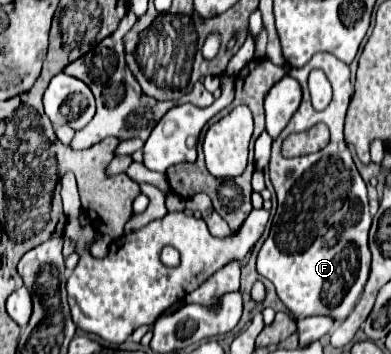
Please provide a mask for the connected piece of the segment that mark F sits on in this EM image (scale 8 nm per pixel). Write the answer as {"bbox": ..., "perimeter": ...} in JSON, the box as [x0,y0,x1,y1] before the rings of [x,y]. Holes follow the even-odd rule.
{"bbox":[257,52,371,324],"perimeter":[[[321,52],[315,54],[307,66],[293,68],[291,76],[303,86],[303,102],[281,136],[273,142],[269,176],[277,192],[279,206],[277,214],[273,216],[269,238],[259,250],[257,272],[275,284],[281,302],[293,312],[295,320],[315,314],[327,314],[333,316],[339,324],[355,308],[359,294],[363,292],[363,286],[367,282],[371,264],[371,252],[367,246],[371,226],[367,186],[351,158],[343,134],[347,106],[353,94],[351,70],[333,54]],[[313,68],[321,68],[333,86],[333,100],[321,112],[311,106],[307,88],[307,76]],[[319,122],[327,124],[331,130],[329,144],[313,154],[283,158],[283,140],[289,134],[305,132]]]}

